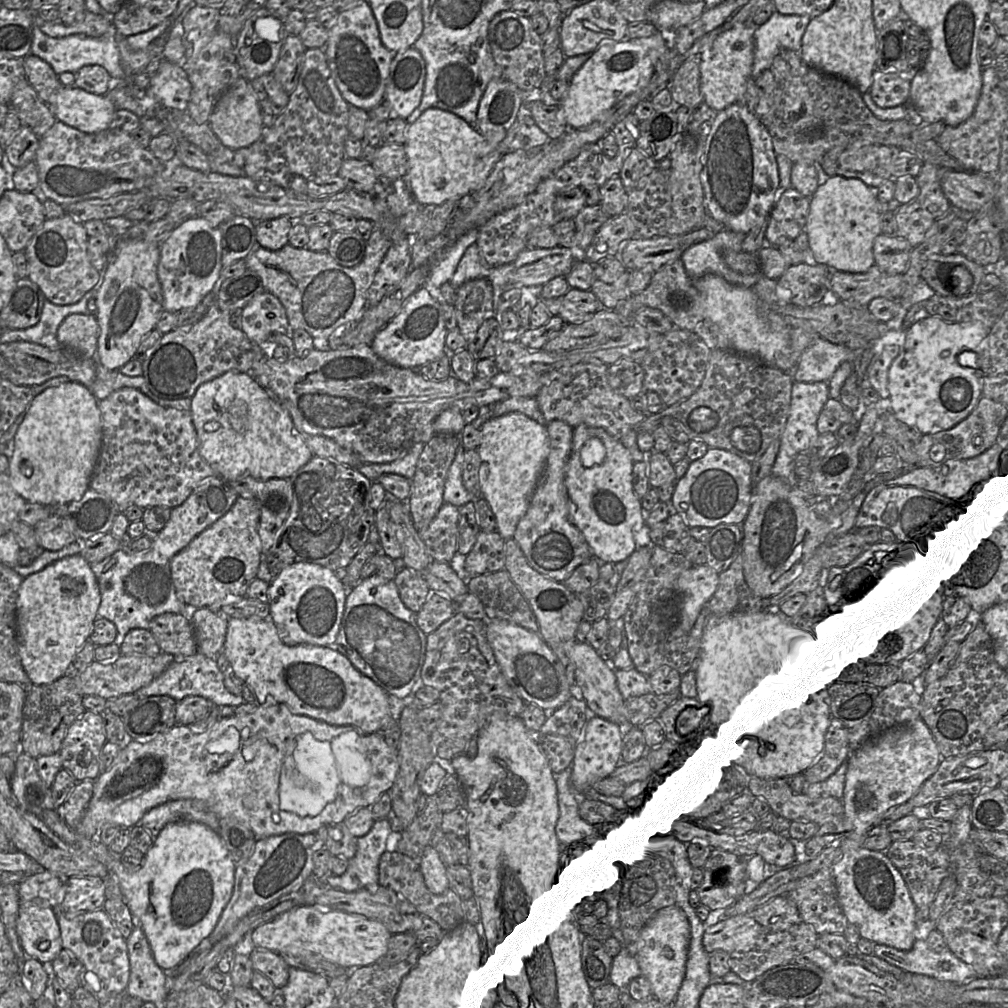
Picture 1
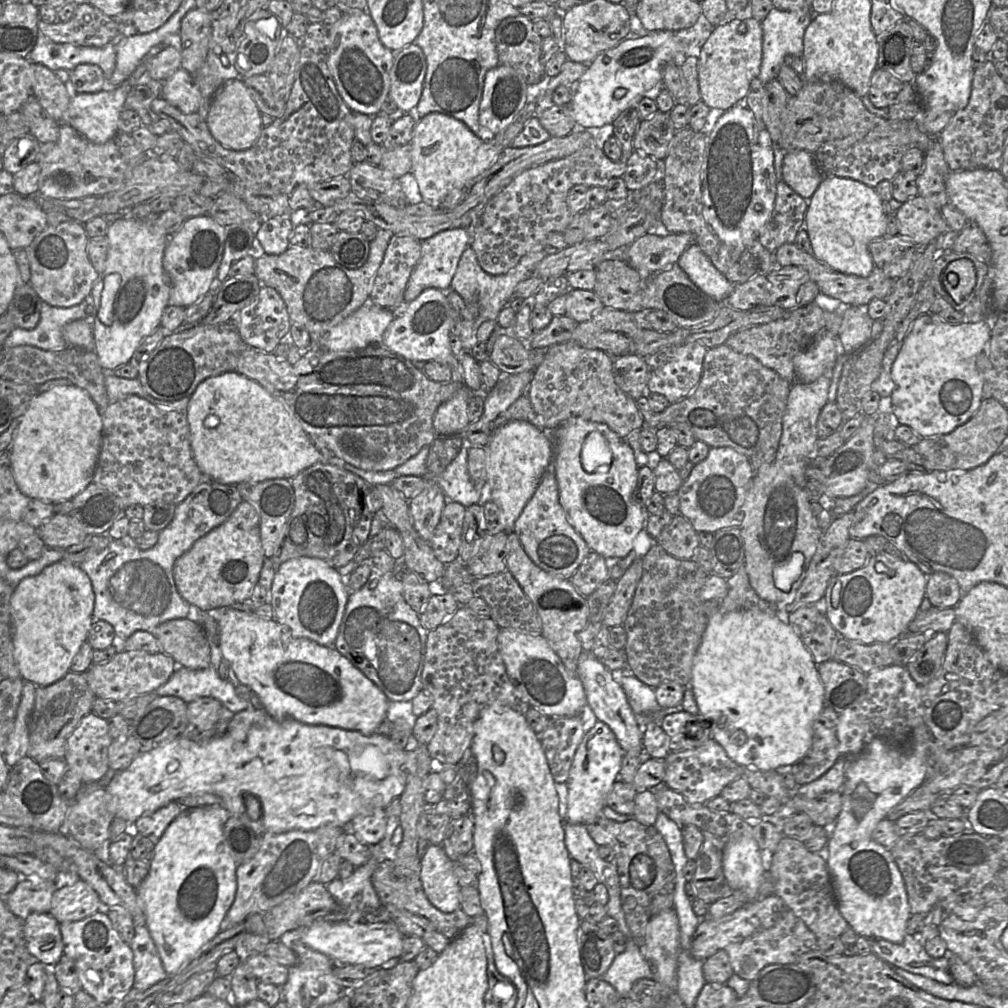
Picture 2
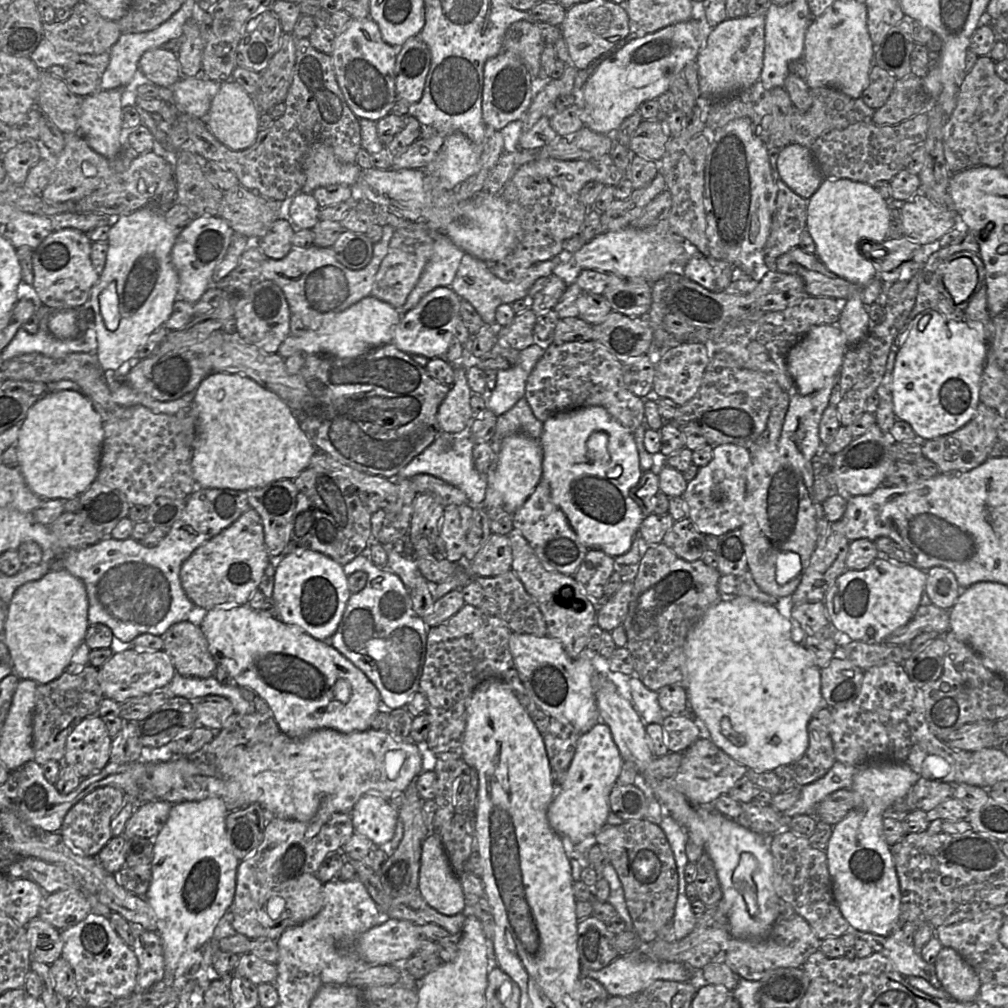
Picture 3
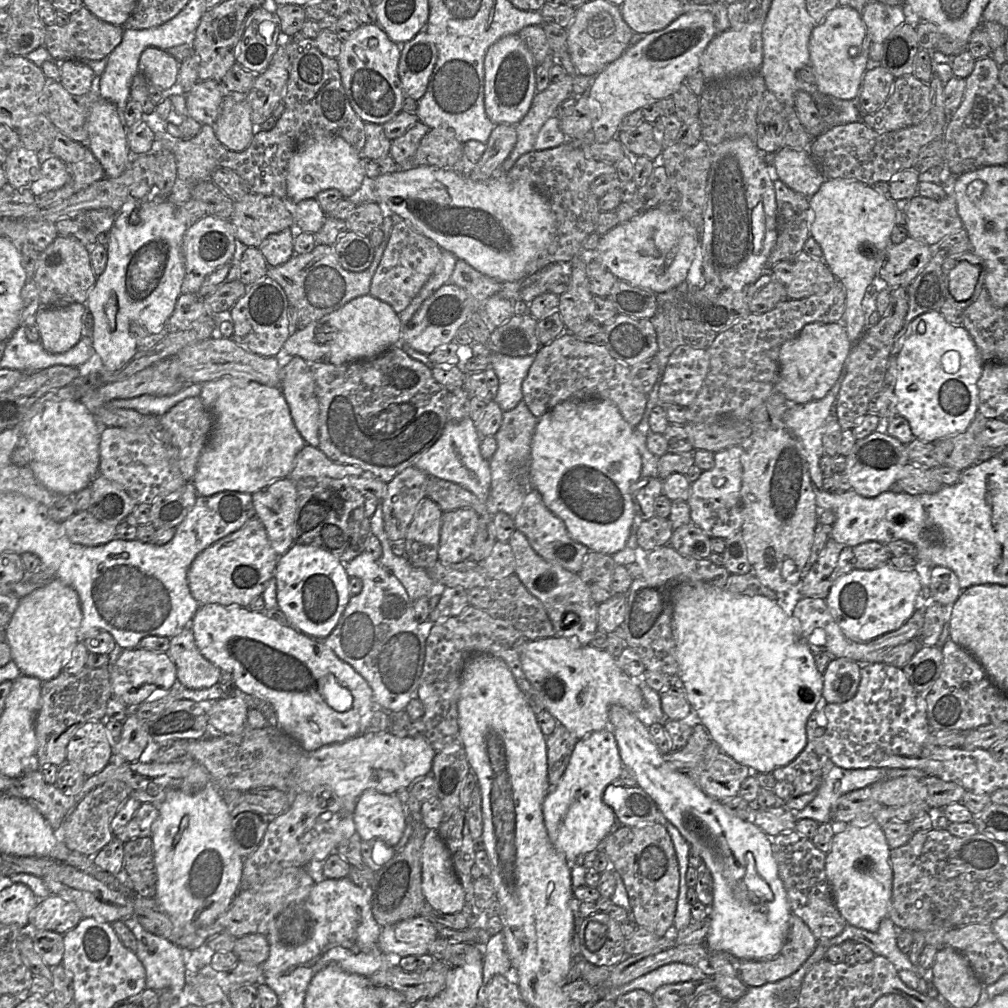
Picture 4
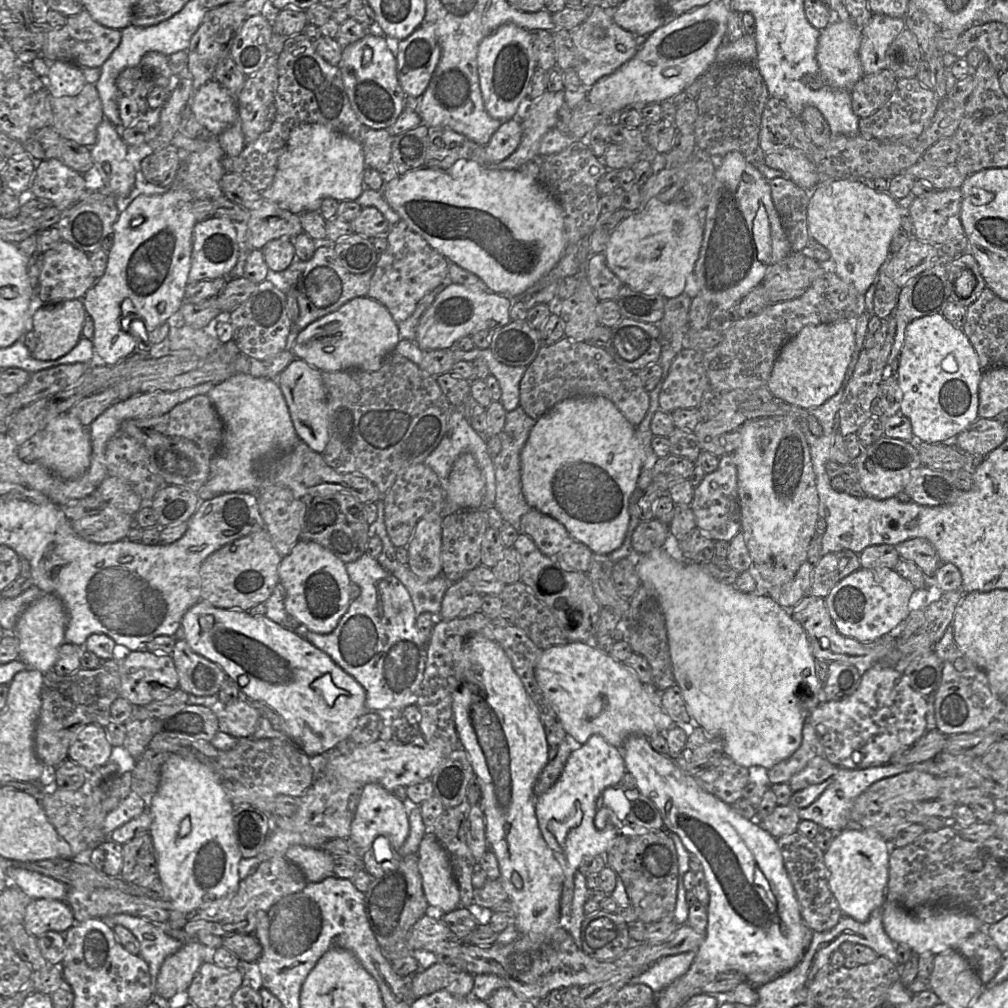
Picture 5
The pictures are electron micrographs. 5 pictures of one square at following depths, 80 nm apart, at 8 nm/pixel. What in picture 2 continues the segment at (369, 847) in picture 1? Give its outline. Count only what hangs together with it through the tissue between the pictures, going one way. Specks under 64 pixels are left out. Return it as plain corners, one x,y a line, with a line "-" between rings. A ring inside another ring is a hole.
385,835
384,838
375,845
369,845
371,848
371,858
363,866
356,867
354,873
347,879
336,878
331,883
327,884
327,890
334,898
337,909
321,918
332,922
342,921
363,921
366,916
378,915
381,909
380,899
372,884
372,875
376,868
386,859
392,859
395,853
392,844
392,835

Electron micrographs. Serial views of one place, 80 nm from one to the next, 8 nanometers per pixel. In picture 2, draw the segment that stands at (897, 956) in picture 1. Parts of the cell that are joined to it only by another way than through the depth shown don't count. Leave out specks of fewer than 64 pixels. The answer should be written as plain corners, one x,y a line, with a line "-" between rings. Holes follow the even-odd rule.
906,933
901,944
881,938
869,938
872,953
893,968
900,968
912,974
935,980
945,985
953,984
946,956
932,958
924,949
924,942
918,936

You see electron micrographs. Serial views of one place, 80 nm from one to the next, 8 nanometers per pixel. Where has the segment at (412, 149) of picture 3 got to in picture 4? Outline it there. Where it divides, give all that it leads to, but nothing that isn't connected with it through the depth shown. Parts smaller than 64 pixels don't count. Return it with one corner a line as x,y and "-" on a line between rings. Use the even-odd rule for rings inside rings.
429,129
412,158
412,165
453,169
453,166
462,156
463,143
455,138
453,132
441,129

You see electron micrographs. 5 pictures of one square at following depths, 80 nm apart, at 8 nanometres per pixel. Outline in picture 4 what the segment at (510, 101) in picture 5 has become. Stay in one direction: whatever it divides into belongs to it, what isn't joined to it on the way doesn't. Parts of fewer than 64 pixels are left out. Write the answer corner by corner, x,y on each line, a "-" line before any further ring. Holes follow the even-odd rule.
507,35
487,50
484,57
484,107
495,124
517,125
527,114
535,95
534,59
519,35

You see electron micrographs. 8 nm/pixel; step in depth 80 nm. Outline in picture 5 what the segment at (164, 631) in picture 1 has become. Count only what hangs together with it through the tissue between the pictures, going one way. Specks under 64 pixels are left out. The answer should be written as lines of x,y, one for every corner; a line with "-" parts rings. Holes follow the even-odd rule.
184,638
176,639
171,656
178,674
178,688
187,694
215,695
227,678
219,665
194,652

